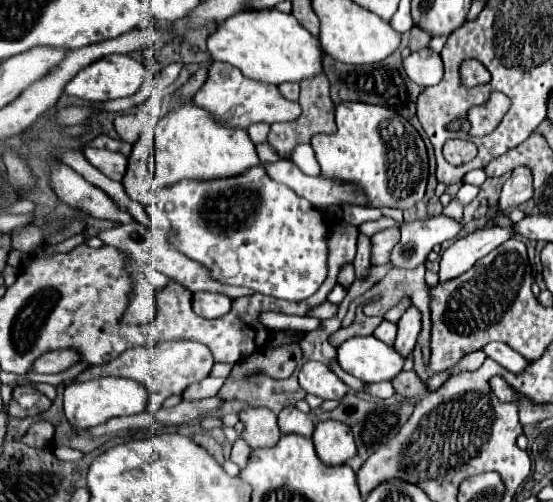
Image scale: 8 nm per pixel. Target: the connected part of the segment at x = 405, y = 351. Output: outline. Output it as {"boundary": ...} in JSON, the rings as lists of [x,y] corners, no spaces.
{"boundary":[[[408,308],[398,322],[398,336],[394,342],[396,352],[408,358],[416,346],[418,334],[420,334],[420,312],[416,308]]]}

